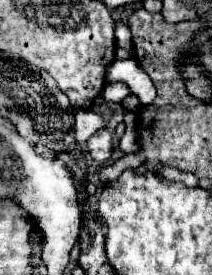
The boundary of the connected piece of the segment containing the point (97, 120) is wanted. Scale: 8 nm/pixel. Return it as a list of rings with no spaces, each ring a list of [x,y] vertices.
[[[79,109],[75,113],[75,141],[77,143],[85,143],[87,137],[91,137],[103,125],[105,125],[105,121],[103,121],[101,115],[97,115],[95,111]]]

